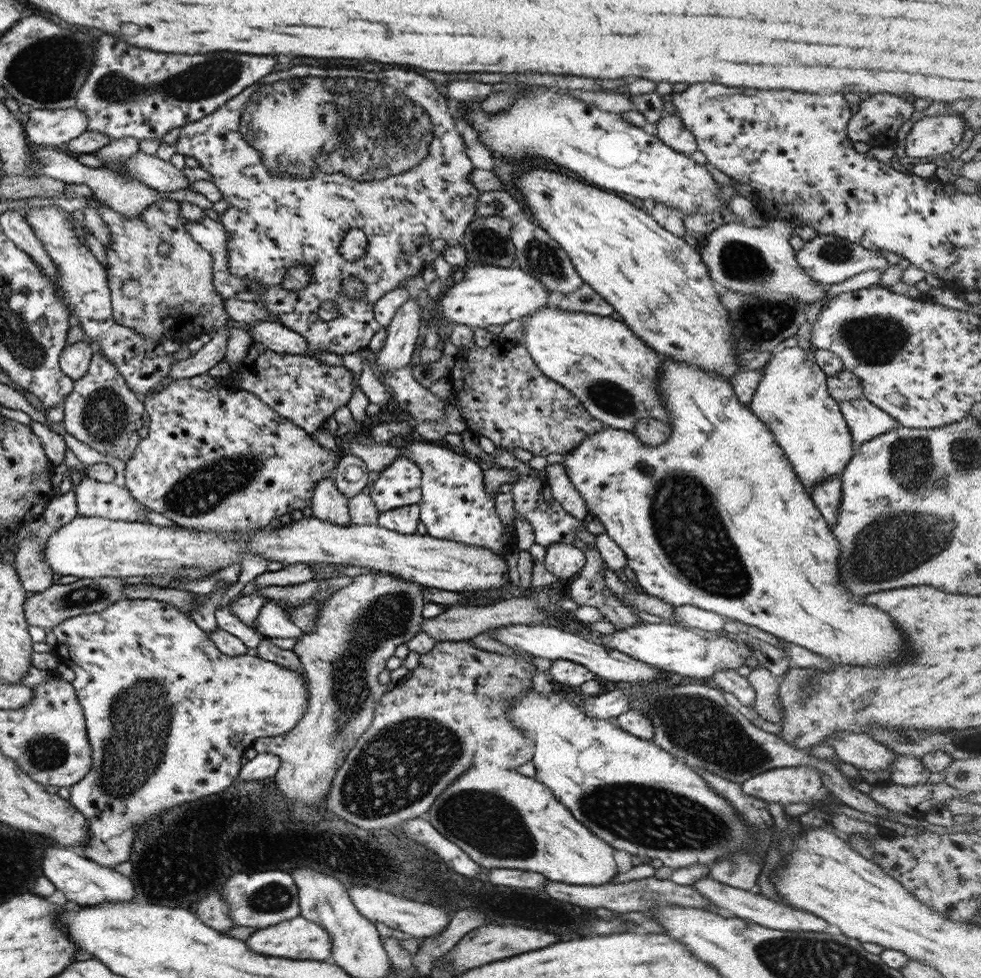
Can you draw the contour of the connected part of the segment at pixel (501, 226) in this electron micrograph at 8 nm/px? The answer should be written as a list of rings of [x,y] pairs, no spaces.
[[[498,216],[475,217],[464,230],[460,245],[476,265],[514,266],[511,223]]]

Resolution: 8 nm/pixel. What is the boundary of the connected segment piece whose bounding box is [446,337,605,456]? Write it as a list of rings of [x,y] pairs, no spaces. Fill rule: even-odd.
[[[494,337],[489,346],[467,350],[465,359],[456,359],[447,372],[451,394],[457,400],[459,414],[465,421],[466,430],[477,437],[483,436],[497,448],[523,448],[532,456],[566,454],[590,434],[603,430],[605,426],[589,416],[585,407],[566,388],[545,376],[533,363],[521,342],[502,342]]]

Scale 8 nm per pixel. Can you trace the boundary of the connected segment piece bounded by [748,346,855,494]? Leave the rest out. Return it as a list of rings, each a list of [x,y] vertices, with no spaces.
[[[780,347],[760,369],[761,380],[757,383],[748,409],[769,429],[809,494],[822,480],[839,476],[854,453],[855,446],[846,423],[837,402],[827,392],[827,376],[814,361],[812,348]]]

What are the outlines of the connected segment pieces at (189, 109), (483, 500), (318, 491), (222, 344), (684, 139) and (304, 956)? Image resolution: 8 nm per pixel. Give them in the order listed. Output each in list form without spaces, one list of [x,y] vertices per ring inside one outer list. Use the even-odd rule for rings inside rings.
[[[107,34],[95,40],[93,56],[89,76],[79,87],[73,108],[80,110],[86,116],[87,130],[100,132],[110,140],[130,136],[138,141],[157,138],[161,142],[163,135],[171,128],[181,127],[199,120],[202,116],[207,116],[228,98],[239,94],[245,87],[253,85],[253,82],[257,82],[261,76],[269,74],[275,66],[275,58],[271,56],[249,56],[249,54],[233,54],[233,52],[185,56],[185,54],[163,54],[163,52],[139,50]]]
[[[417,438],[404,441],[401,455],[409,457],[421,471],[418,520],[427,535],[441,540],[488,548],[503,554],[515,545],[506,537],[504,524],[494,509],[494,496],[483,486],[482,469],[460,450],[440,447]]]
[[[330,477],[320,478],[312,490],[311,514],[319,520],[338,525],[348,525],[348,499],[334,485]]]
[[[227,329],[212,333],[207,344],[199,348],[193,356],[187,358],[187,360],[177,361],[170,366],[169,378],[174,380],[184,379],[206,373],[209,368],[223,360],[228,336]]]
[[[674,113],[662,115],[655,122],[655,136],[675,152],[686,155],[696,150],[694,136]]]
[[[301,915],[282,920],[270,927],[253,931],[245,940],[249,950],[265,956],[277,956],[293,960],[328,961],[331,954],[330,936],[320,925],[305,920]]]

